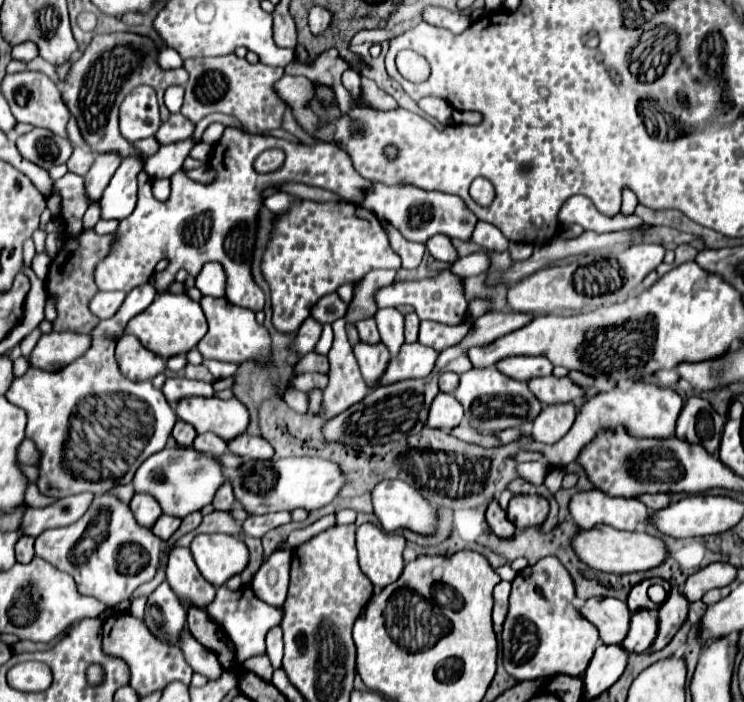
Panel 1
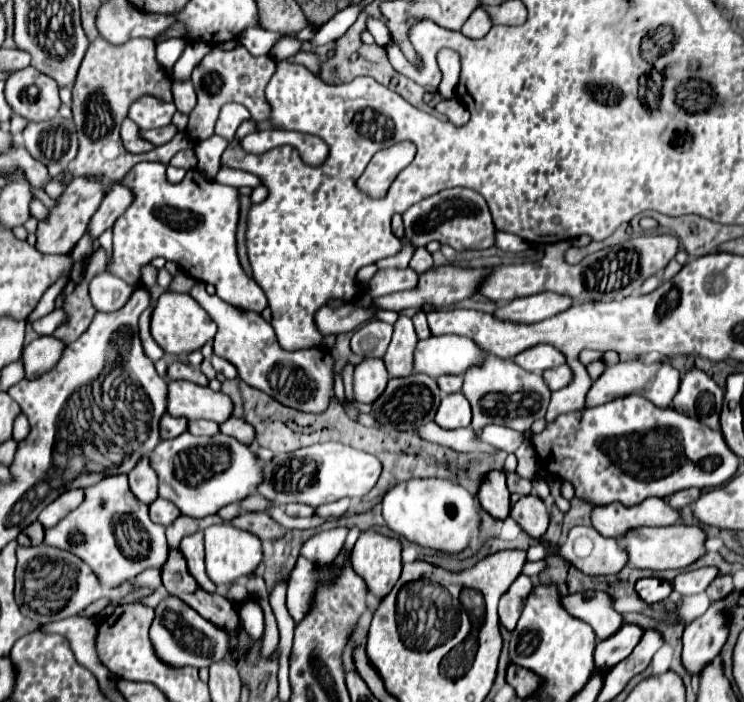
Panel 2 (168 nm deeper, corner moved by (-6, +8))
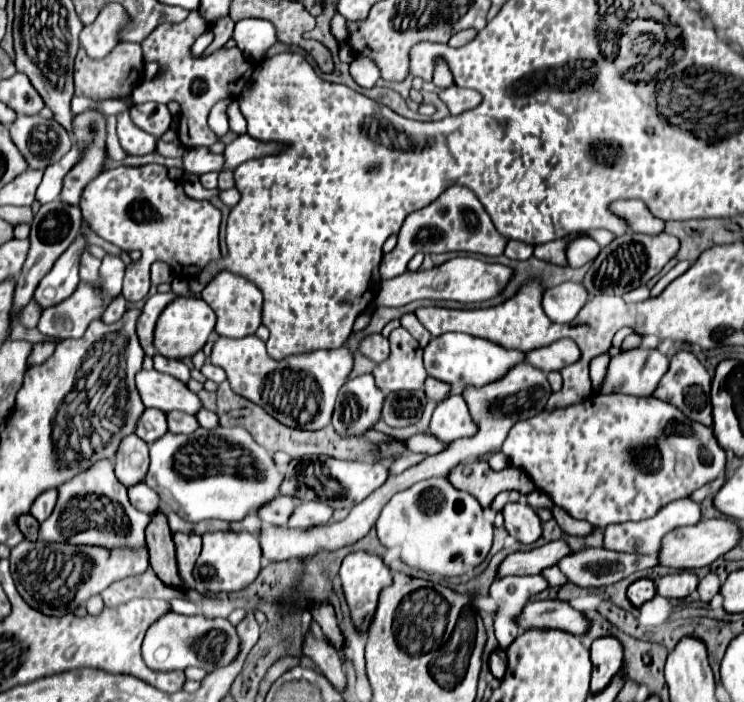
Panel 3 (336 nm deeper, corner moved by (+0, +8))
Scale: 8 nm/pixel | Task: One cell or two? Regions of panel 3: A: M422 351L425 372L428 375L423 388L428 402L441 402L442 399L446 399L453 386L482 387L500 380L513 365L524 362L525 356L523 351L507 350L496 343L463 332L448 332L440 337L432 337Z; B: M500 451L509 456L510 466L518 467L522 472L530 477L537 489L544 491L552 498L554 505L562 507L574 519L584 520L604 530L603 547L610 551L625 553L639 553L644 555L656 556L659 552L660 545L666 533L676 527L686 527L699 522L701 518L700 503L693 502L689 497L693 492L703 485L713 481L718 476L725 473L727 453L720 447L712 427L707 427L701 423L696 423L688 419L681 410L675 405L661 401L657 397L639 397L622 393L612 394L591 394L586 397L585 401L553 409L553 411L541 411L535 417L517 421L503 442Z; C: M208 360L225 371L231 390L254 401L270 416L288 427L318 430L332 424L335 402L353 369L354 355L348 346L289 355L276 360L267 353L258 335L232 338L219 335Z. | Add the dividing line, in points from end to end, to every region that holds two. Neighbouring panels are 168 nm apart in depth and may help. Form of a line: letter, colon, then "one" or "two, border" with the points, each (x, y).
A: two, border (428, 376), (443, 380), (452, 386)
B: two, border (688, 497), (670, 501), (647, 518), (608, 524), (604, 529)
C: one

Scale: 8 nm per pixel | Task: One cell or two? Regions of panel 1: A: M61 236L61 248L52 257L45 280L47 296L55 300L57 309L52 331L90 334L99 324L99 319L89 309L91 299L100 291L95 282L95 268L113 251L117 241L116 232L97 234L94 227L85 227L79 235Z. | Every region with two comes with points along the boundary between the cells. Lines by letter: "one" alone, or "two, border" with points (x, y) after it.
A: one

